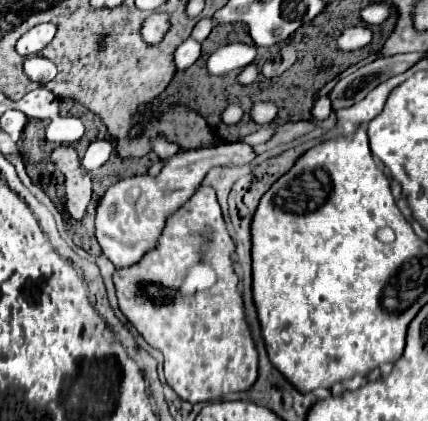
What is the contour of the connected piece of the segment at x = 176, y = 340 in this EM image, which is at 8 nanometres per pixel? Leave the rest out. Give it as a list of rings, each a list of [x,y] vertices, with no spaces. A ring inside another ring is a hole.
[[[201,186],[199,194],[195,194],[195,198],[187,202],[187,206],[181,206],[179,212],[175,212],[167,220],[167,230],[163,230],[159,246],[151,250],[151,254],[147,254],[147,258],[143,258],[139,266],[129,266],[127,270],[117,270],[113,274],[121,312],[139,330],[149,346],[163,352],[167,384],[177,392],[177,396],[191,404],[215,402],[221,396],[245,392],[255,384],[259,376],[259,352],[251,338],[251,326],[245,320],[245,304],[237,288],[239,278],[233,270],[233,252],[235,242],[227,232],[215,190]],[[201,260],[209,260],[211,268],[217,274],[217,282],[203,292],[185,292],[183,280],[189,268]]]

